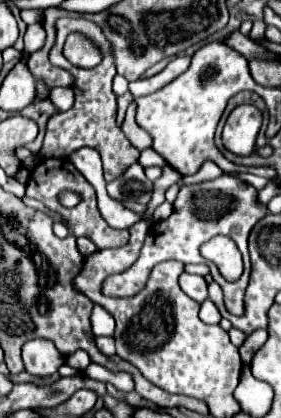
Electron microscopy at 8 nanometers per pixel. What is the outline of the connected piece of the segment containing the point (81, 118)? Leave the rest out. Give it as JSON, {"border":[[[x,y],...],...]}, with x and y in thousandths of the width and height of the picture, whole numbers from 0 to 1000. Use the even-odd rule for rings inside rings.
{"border":[[[231,38],[231,43],[203,48],[196,67],[203,67],[203,91],[196,91],[196,105],[174,124],[174,144],[181,144],[181,153],[238,167],[267,187],[267,196],[253,206],[260,220],[267,220],[267,249],[260,249],[253,263],[217,268],[217,273],[189,273],[167,287],[167,316],[160,316],[160,335],[153,335],[139,373],[146,378],[238,378],[253,364],[267,364],[295,349],[317,349],[317,354],[338,354],[359,368],[374,431],[409,431],[466,392],[488,388],[495,359],[445,330],[445,321],[431,316],[431,306],[409,292],[409,282],[416,282],[416,230],[395,215],[402,182],[409,182],[409,158],[402,158],[402,144],[395,144],[395,115],[381,105],[367,77],[352,77],[352,67],[338,67],[338,57],[324,57],[324,48]],[[260,77],[302,86],[310,96],[324,96],[352,115],[352,124],[367,134],[352,158],[338,158],[324,167],[288,167],[288,163],[267,163],[260,153],[246,153],[231,144],[217,120],[224,120],[224,105],[231,105],[238,86],[260,81]]]}

